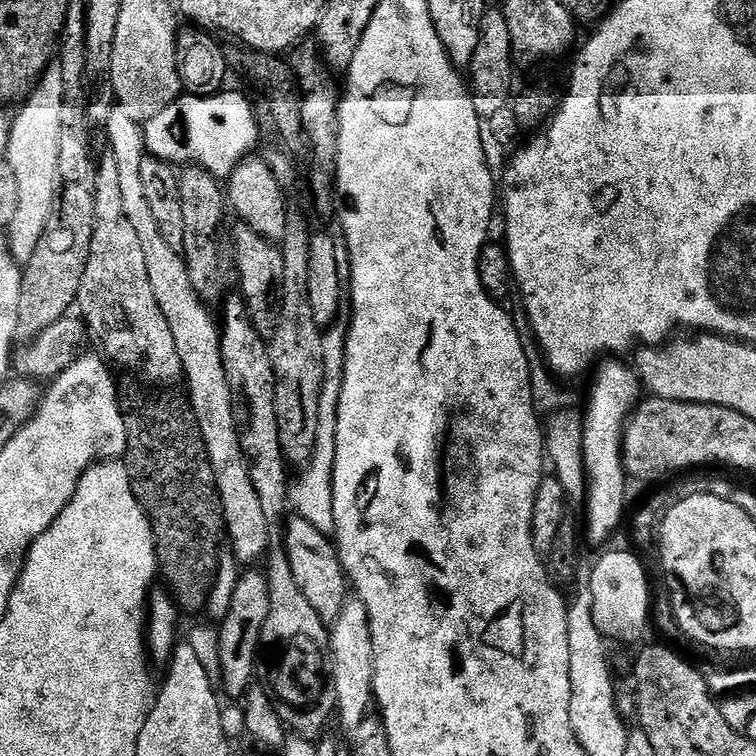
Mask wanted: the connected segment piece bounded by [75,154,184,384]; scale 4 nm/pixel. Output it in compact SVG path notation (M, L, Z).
M111 154L105 155L96 169L94 214L96 225L90 258L86 262L86 274L82 274L82 286L78 286L75 303L87 331L93 337L96 335L97 342L104 347L103 355L117 369L125 368L144 380L158 384L181 383L184 375L182 358L178 358L178 346L174 346L170 322L166 322L166 314L162 314L162 306L154 298L154 286L150 286L142 242L134 226L130 226L130 218L126 218L118 166Z

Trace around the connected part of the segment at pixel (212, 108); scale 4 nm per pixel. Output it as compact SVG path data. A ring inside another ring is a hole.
M221 90L215 96L181 94L173 104L166 106L166 110L162 110L162 114L150 118L143 125L147 155L173 166L204 168L211 176L215 176L217 181L227 181L233 170L244 161L244 157L257 151L256 143L261 143L262 140L258 112L252 109L251 102L242 93L228 91Z

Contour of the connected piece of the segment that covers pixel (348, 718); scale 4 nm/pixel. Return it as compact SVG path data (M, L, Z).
M349 598L342 606L342 614L330 626L330 683L336 691L336 712L340 724L345 728L345 733L350 734L369 715L368 707L374 704L372 683L374 682L374 646L370 634L370 618L366 614L366 606L358 598Z

